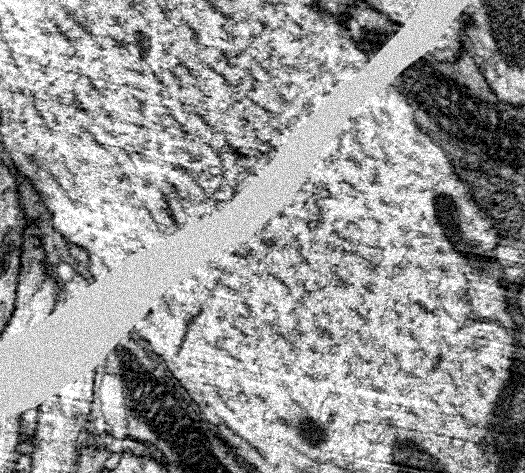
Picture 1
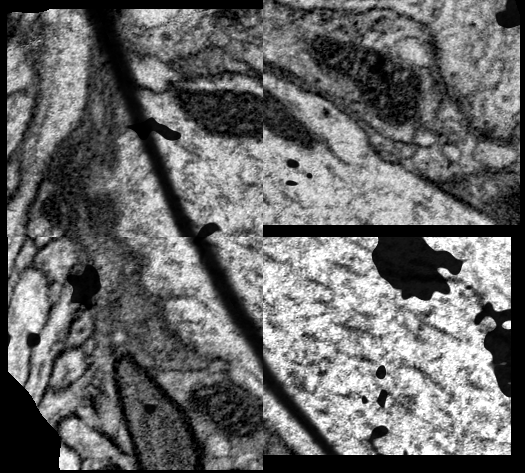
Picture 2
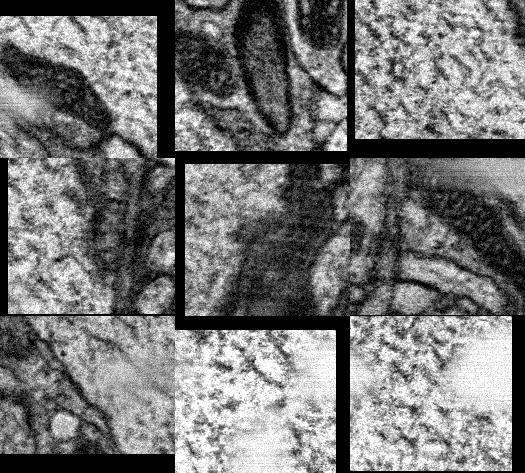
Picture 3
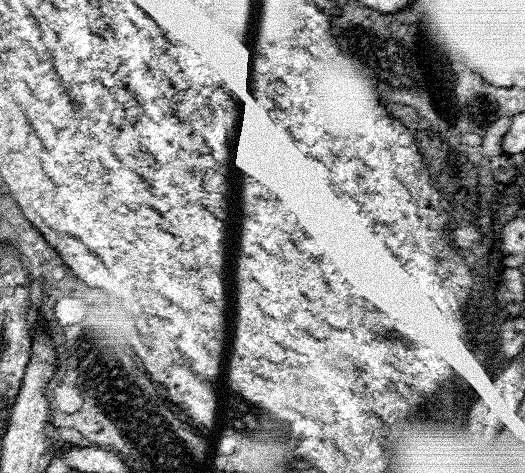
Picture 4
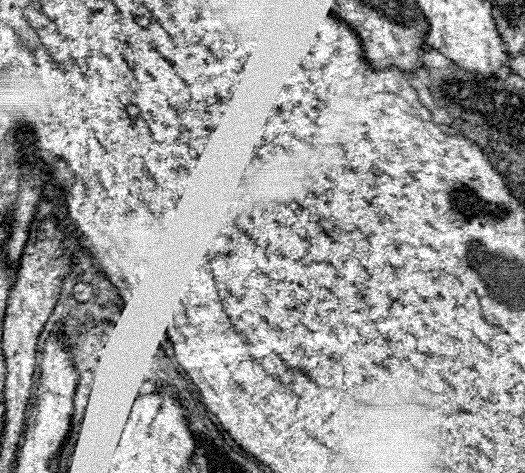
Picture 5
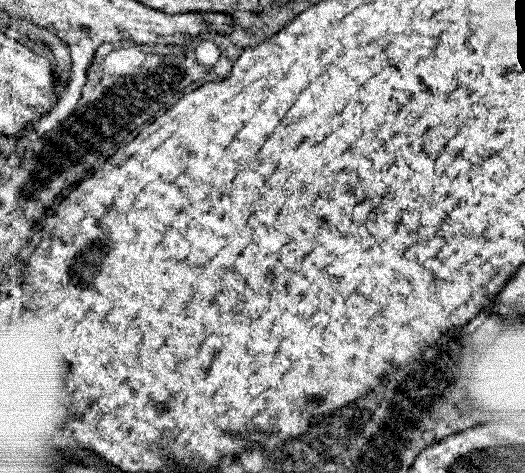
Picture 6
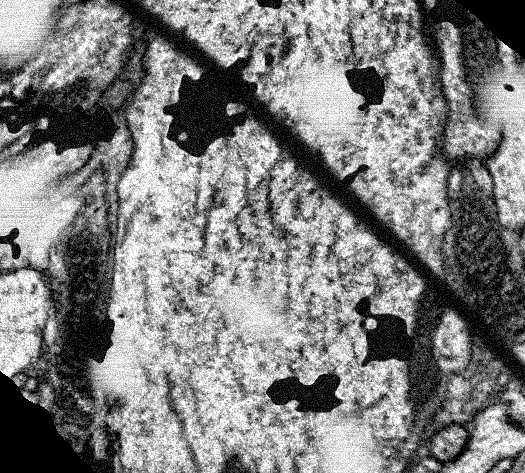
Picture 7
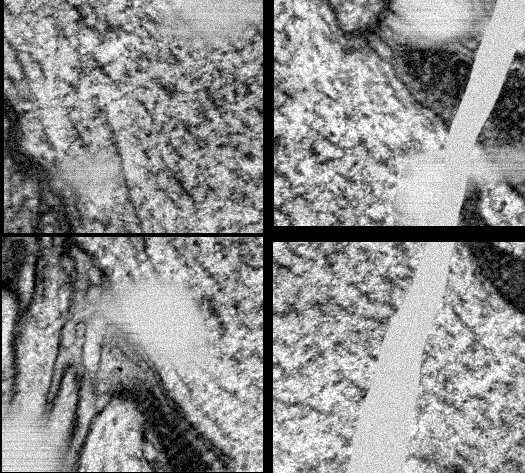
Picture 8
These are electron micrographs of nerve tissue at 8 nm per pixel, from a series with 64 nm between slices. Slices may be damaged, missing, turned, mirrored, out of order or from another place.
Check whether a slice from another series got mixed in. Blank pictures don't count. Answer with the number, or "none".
none

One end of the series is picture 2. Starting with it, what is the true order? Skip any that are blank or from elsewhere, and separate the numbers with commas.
2, 3, 4, 6, 1, 7, 8, 5

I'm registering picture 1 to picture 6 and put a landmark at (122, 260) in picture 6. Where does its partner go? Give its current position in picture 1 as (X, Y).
(300, 394)

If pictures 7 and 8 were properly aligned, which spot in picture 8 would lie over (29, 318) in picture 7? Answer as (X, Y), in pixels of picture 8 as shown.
(125, 454)

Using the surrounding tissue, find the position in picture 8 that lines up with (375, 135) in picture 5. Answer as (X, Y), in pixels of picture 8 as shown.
(364, 116)

